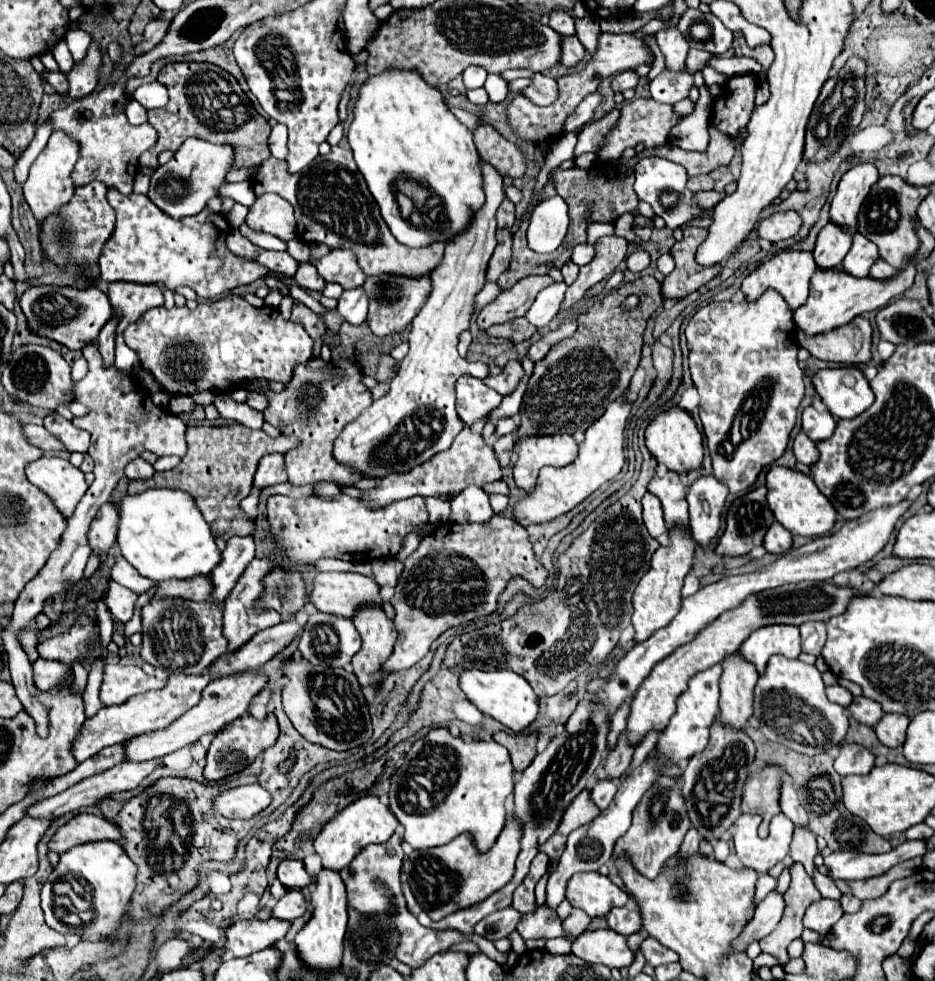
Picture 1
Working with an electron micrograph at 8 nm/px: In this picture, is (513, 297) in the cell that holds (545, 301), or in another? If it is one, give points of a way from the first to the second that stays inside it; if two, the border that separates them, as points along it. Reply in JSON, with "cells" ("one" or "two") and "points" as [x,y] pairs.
{"cells":"two","points":[[525,318],[536,296],[548,286],[555,284],[555,281]]}

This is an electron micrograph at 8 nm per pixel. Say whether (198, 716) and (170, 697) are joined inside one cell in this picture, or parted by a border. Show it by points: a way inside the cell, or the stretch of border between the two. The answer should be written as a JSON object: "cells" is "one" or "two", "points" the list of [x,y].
{"cells":"two","points":[[133,737],[152,730],[164,729],[172,724],[174,720],[177,720],[182,714],[196,706],[200,701],[202,690],[214,678]]}

